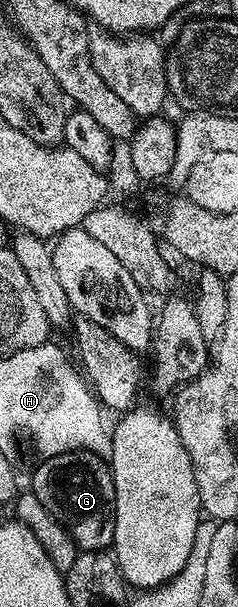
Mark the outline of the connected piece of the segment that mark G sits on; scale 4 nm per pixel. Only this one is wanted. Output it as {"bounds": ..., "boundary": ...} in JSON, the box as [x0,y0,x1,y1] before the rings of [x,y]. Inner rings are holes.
{"bounds":[29,450,114,551],"boundary":[[[73,450],[51,454],[41,461],[30,478],[29,489],[36,500],[56,516],[79,551],[110,550],[114,544],[114,481],[107,459],[87,450]]]}

